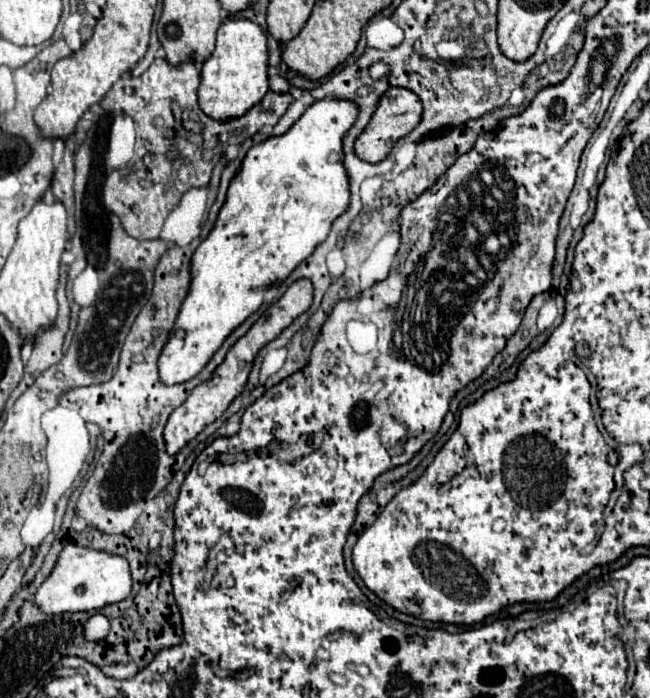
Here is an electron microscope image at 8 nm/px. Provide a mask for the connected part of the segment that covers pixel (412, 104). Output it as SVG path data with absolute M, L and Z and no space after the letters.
M389 88L381 96L381 100L379 100L379 104L377 104L377 108L375 108L371 120L369 120L369 124L365 126L365 130L361 132L361 136L357 136L355 146L353 146L355 154L361 160L371 162L371 164L381 162L391 152L393 144L419 124L421 110L423 110L423 106L421 106L421 100L419 100L417 94L413 94L407 88Z

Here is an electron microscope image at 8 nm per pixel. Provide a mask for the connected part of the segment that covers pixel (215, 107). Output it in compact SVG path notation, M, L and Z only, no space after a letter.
M245 18L225 20L217 30L213 54L201 66L201 82L197 90L199 108L215 118L229 120L245 114L253 104L267 94L267 38L259 24Z

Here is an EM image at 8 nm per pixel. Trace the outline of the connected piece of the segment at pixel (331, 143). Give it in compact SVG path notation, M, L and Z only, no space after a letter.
M325 98L325 100L319 100L319 102L313 102L303 114L301 118L293 124L293 128L289 128L289 132L281 134L281 136L269 136L265 142L259 142L255 146L249 148L249 152L245 154L243 162L241 162L241 168L239 172L233 176L231 184L229 184L229 190L227 190L227 200L223 204L223 208L219 210L219 216L217 216L217 222L215 222L215 228L211 230L211 234L197 246L197 252L193 252L193 260L191 260L191 284L189 284L189 292L187 292L187 298L183 300L181 308L179 308L179 314L177 314L177 320L175 320L175 326L173 326L173 332L169 334L169 340L165 342L165 348L161 350L161 356L157 360L157 366L159 366L159 380L163 384L181 384L181 382L187 382L191 380L193 376L197 376L203 366L211 360L211 356L219 350L219 346L223 344L223 340L247 318L251 316L261 304L263 304L263 292L267 286L271 286L273 282L281 282L285 280L313 250L317 244L321 244L329 230L331 230L331 224L333 220L343 214L349 206L349 176L343 168L343 162L341 162L341 138L345 136L345 132L353 126L353 122L357 120L357 106L353 102L347 102L347 100L337 100L337 98Z

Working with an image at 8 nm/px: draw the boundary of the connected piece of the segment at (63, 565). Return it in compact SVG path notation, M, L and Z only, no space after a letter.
M67 544L59 554L53 572L37 588L33 604L37 604L37 608L45 614L91 612L107 604L125 600L131 592L131 584L133 580L129 574L129 562L123 556L111 556L101 550Z

